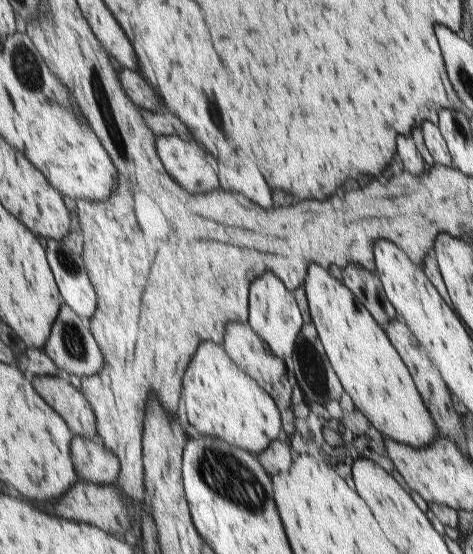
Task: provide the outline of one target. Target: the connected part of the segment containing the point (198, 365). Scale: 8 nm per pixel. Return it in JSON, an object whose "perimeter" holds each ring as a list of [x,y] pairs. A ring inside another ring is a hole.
{"perimeter":[[[200,342],[184,372],[182,394],[186,418],[200,434],[216,436],[218,440],[247,450],[257,457],[278,440],[280,414],[276,403],[262,386],[258,386],[258,382],[254,382],[232,362],[220,344]]]}

